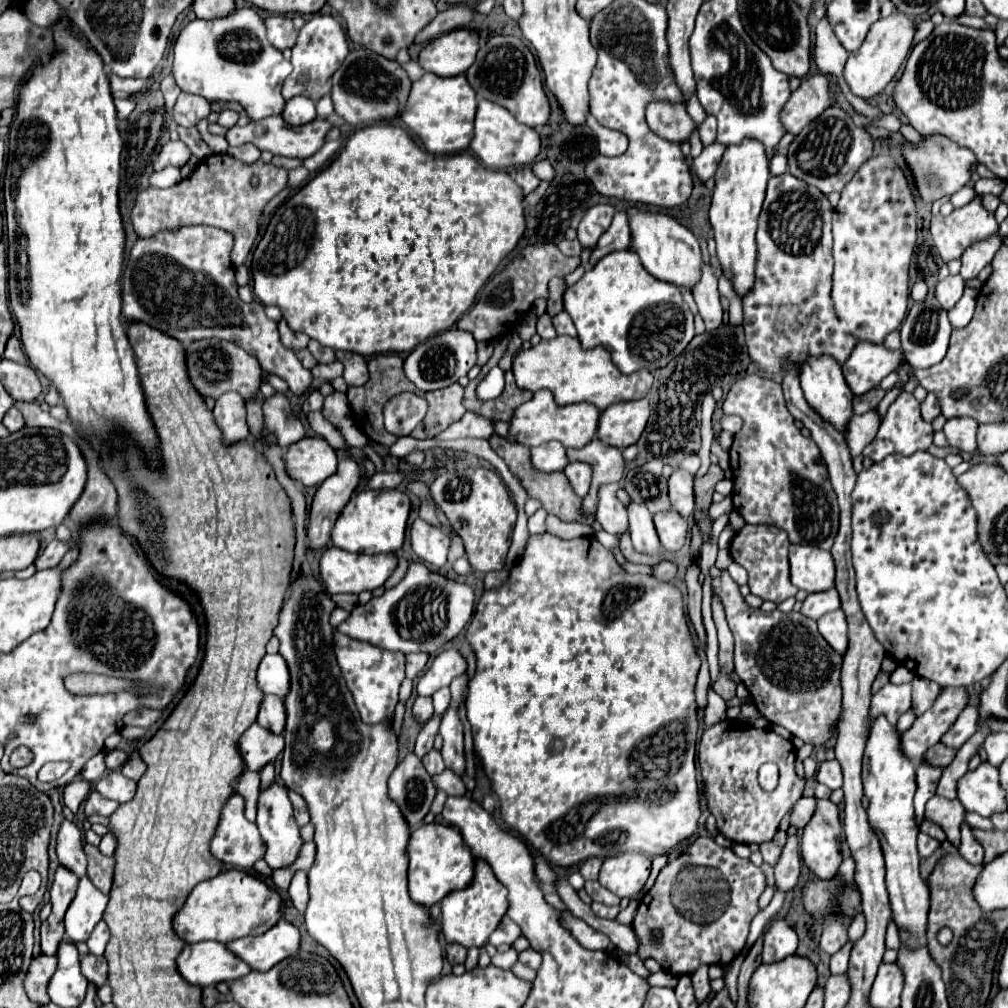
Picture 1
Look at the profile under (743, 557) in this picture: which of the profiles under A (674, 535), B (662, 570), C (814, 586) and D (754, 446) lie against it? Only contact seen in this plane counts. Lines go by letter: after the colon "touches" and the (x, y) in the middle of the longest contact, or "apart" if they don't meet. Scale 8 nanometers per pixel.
A: apart
B: apart
C: touches (789, 569)
D: touches (776, 526)

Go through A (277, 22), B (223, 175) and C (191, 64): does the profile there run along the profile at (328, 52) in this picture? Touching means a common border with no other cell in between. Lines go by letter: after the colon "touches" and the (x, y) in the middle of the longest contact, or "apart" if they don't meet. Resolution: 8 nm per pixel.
A: touches (295, 40)
B: apart
C: touches (284, 80)

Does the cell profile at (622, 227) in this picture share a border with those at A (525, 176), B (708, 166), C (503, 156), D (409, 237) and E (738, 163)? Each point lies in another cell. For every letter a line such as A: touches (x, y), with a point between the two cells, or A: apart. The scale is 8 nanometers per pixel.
A: apart
B: apart
C: apart
D: apart
E: apart

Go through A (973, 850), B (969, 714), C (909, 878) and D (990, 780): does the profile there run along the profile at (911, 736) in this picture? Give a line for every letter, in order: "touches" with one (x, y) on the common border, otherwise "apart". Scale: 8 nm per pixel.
A: apart
B: touches (953, 722)
C: touches (901, 750)
D: apart

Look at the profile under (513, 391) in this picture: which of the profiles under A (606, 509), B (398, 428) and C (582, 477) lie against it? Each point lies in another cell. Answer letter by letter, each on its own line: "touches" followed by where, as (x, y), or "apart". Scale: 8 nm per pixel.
A: apart
B: apart
C: apart

